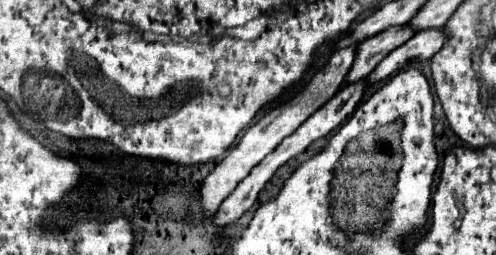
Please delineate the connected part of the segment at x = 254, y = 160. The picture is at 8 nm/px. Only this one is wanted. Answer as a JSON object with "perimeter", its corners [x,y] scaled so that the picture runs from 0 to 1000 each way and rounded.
{"perimeter":[[[706,173],[706,180],[698,180],[698,188],[677,196],[677,204],[665,220],[661,251],[649,267],[649,282],[637,282],[633,306],[625,314],[625,329],[621,329],[605,369],[597,369],[593,384],[585,384],[585,392],[573,400],[569,416],[552,424],[552,431],[540,439],[524,478],[516,478],[512,494],[504,494],[504,502],[496,510],[496,525],[488,533],[488,549],[480,557],[480,573],[468,580],[468,588],[456,604],[456,620],[415,690],[415,706],[411,706],[407,737],[403,737],[407,792],[411,792],[411,839],[415,839],[415,847],[431,839],[431,831],[444,816],[448,784],[480,729],[484,706],[492,706],[492,698],[500,690],[500,675],[504,675],[512,651],[520,651],[520,643],[532,627],[532,612],[540,612],[544,596],[552,596],[552,580],[556,580],[577,533],[585,533],[621,455],[629,455],[653,400],[661,400],[661,384],[669,384],[669,376],[685,353],[685,337],[694,329],[698,290],[706,282],[706,267],[710,267],[710,251],[714,251],[718,188],[722,188],[722,173]]]}

